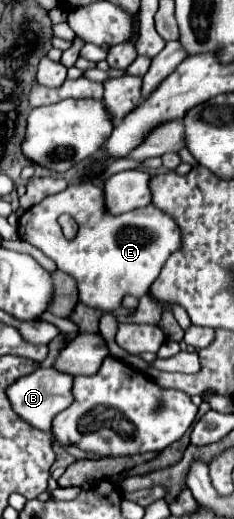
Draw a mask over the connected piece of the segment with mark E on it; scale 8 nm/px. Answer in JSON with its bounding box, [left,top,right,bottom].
[19,185,181,311]

